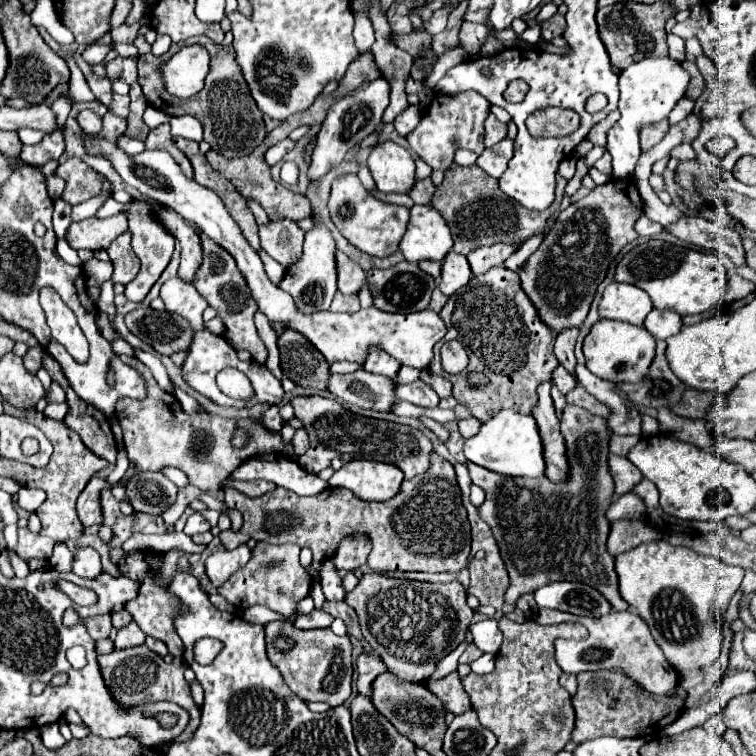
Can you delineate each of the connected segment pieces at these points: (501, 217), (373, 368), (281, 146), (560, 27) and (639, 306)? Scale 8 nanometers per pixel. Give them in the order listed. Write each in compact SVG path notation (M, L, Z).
M453 164L447 172L445 172L445 180L443 184L435 190L433 194L433 208L437 208L441 212L441 216L445 218L447 226L451 228L451 236L453 236L453 250L457 254L469 254L471 250L485 246L485 244L497 244L497 242L505 242L505 244L523 244L525 240L529 240L531 236L539 234L545 230L547 220L559 212L561 200L565 196L565 184L567 180L557 174L557 198L555 204L551 208L547 208L545 212L533 212L523 208L521 204L517 204L513 198L505 196L495 178L489 178L479 166L457 166Z
M371 348L369 356L367 356L367 372L381 374L381 376L387 376L387 378L395 378L397 372L399 372L399 368L401 366L397 364L397 360L393 360L391 356L387 356L379 348Z
M285 138L285 140L281 140L281 142L277 142L275 146L271 146L267 152L265 152L265 162L269 164L269 166L273 166L273 164L277 164L291 148L293 148L293 140L289 140L289 138Z
M553 14L549 20L545 20L539 26L541 26L541 38L549 42L549 40L553 40L553 38L557 38L557 36L563 34L563 30L565 30L565 18L561 14Z
M611 282L599 302L599 316L623 320L635 326L643 326L645 316L653 310L649 294L633 284Z

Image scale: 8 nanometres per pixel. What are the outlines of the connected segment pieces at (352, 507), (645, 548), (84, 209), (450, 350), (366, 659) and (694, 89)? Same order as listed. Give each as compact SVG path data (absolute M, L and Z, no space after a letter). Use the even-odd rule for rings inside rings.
M439 454L431 456L431 468L429 472L415 476L413 480L403 482L403 492L399 492L395 498L385 502L367 502L357 498L347 488L327 488L317 496L301 498L293 492L287 492L285 488L275 488L273 492L267 492L259 498L249 498L241 494L235 488L225 488L225 502L231 508L237 508L243 514L243 528L239 532L231 529L219 532L219 540L225 548L233 550L241 544L247 544L249 538L269 542L269 544L297 544L307 546L313 550L313 562L323 562L333 556L337 550L337 544L343 538L349 538L353 534L369 536L371 540L371 554L369 554L369 568L375 572L459 572L469 566L469 552L471 552L471 528L467 520L467 510L461 502L461 490L455 478L455 468L451 462L441 458Z
M665 540L641 544L629 552L615 556L615 572L619 574L619 592L623 600L637 610L637 614L647 622L655 642L665 652L665 658L677 672L685 672L691 668L705 668L719 658L721 652L721 626L723 612L731 600L731 596L739 590L743 580L743 570L737 566L723 564L717 558L701 556L687 546L671 546Z
M105 180L105 182L103 182L103 194L101 194L101 196L95 196L95 198L83 202L83 204L73 206L71 220L73 220L73 222L79 222L79 220L85 220L85 218L95 216L95 212L99 210L99 206L101 206L109 196L111 196L111 190L113 190L113 188L111 188L111 182Z
M445 342L441 350L441 360L443 360L443 368L449 374L459 374L467 364L467 352L459 342Z
M361 654L357 658L357 690L363 696L371 696L373 680L385 672L385 664L377 654Z
M685 60L681 66L683 66L683 68L689 72L689 76L691 76L691 80L689 80L689 86L687 86L687 92L685 92L685 96L687 96L687 98L691 98L691 100L697 100L697 98L701 96L703 88L705 88L703 76L701 76L701 72L697 70L695 62L689 62L689 60Z

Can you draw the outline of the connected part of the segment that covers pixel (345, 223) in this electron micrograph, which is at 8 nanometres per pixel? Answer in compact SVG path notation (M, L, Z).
M343 174L333 182L331 196L329 196L329 214L337 230L353 246L377 258L385 258L395 250L399 250L399 242L405 234L407 220L409 220L409 208L377 200L363 188L357 174Z

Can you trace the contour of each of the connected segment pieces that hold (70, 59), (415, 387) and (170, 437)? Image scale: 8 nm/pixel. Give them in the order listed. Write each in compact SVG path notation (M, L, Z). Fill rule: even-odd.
M67 52L65 54L65 62L71 70L71 82L69 82L69 88L71 88L71 96L73 96L73 102L81 102L81 100L87 100L87 102L95 102L95 94L89 90L85 78L83 78L83 72L79 70L77 62L75 62L75 54L73 52Z
M415 380L415 382L407 384L407 386L397 386L397 396L401 400L413 402L413 404L425 406L425 408L435 408L439 404L439 396L423 380Z
M119 356L129 366L137 368L147 384L151 386L151 394L147 400L133 400L133 398L119 398L115 404L115 416L123 430L123 440L129 452L129 460L135 464L137 472L159 472L167 466L179 468L189 476L189 482L203 492L217 492L225 486L227 476L249 456L265 454L265 452L283 452L285 442L281 432L269 432L259 416L245 416L245 418L221 418L205 412L199 408L197 416L189 416L183 412L181 404L163 388L159 388L157 380L153 378L151 370L141 364L133 356ZM243 426L251 432L251 440L245 448L235 450L231 446L231 438L235 428Z

